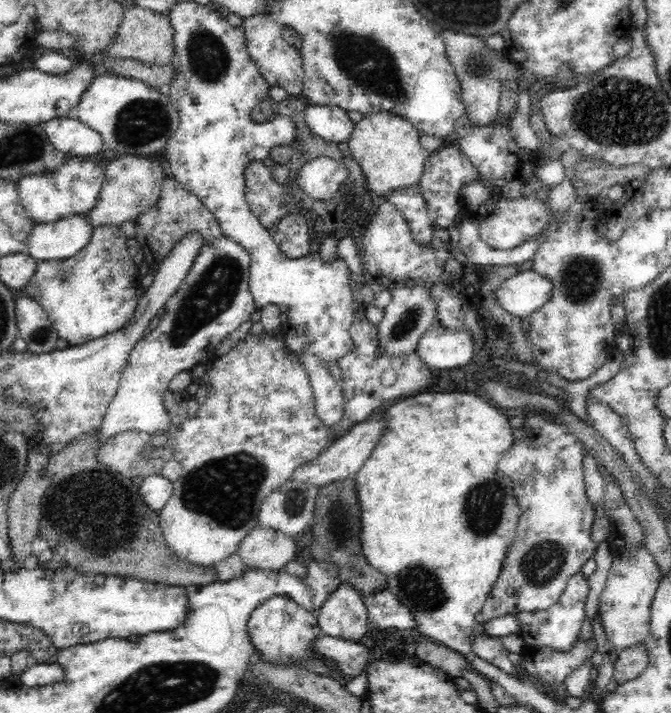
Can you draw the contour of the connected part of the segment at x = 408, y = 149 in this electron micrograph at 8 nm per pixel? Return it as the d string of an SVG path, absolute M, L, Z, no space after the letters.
M373 112L364 115L362 121L355 124L353 134L348 140L351 156L361 166L372 192L382 196L419 185L426 168L426 157L429 156L421 146L421 135L404 118L391 112Z

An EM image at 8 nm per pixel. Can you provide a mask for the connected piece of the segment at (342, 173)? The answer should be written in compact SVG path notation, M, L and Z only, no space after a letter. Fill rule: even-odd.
M320 156L306 162L298 172L301 192L314 200L329 200L338 194L339 187L347 182L350 172L333 158Z

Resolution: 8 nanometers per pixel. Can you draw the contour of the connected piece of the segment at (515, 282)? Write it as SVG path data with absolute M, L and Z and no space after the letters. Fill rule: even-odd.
M532 269L507 278L493 292L494 298L506 312L525 319L551 297L553 282Z

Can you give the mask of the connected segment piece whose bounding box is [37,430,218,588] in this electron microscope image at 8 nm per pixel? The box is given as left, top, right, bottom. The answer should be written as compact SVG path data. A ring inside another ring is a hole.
M96 430L93 433L88 433L75 438L73 441L69 442L69 445L62 448L60 452L57 452L49 458L48 464L44 466L44 469L46 469L46 472L44 473L46 473L46 475L50 475L50 486L47 488L45 496L41 501L43 504L41 507L42 518L37 534L40 537L45 538L48 541L48 546L50 546L54 552L61 554L62 558L66 560L68 565L78 569L81 573L137 578L142 581L164 583L166 585L184 588L189 585L210 585L212 582L216 582L216 580L218 580L218 571L216 571L216 567L214 567L214 565L198 566L191 562L183 561L181 558L178 558L178 555L176 555L168 544L166 544L166 541L164 541L164 537L162 536L162 529L160 529L160 512L154 512L152 508L146 508L146 506L144 506L142 498L140 498L140 496L136 496L136 486L134 486L128 478L124 478L122 474L118 474L118 472L114 472L114 470L110 470L110 468L98 462L97 448L99 445L100 441L98 441L98 430Z

